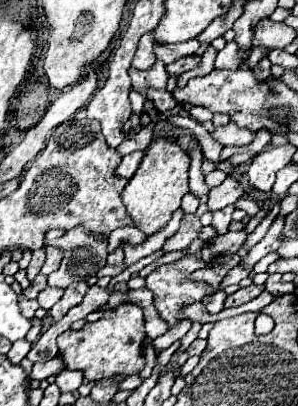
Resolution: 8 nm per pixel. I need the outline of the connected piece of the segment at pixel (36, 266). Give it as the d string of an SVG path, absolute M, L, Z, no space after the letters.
M44 247L42 249L38 249L38 251L34 251L34 255L32 255L32 261L30 261L30 265L28 265L28 279L30 281L34 281L34 277L40 273L40 269L42 269L42 265L44 265L44 259L46 259L46 253L44 253Z

